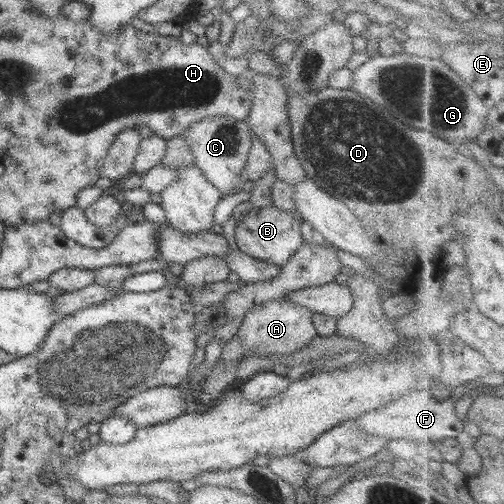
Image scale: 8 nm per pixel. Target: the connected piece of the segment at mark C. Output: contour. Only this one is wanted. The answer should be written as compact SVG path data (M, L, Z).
M214 116L194 122L183 136L191 150L193 164L222 195L237 190L236 187L245 182L241 174L253 141L250 126L246 121L235 121L233 117L227 116Z

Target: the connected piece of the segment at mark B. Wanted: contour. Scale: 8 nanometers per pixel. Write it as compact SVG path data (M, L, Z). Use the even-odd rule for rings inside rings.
M274 206L252 209L250 212L242 214L237 220L235 241L242 252L281 267L305 243L301 235L301 224L303 222L300 213L295 209L282 211Z

